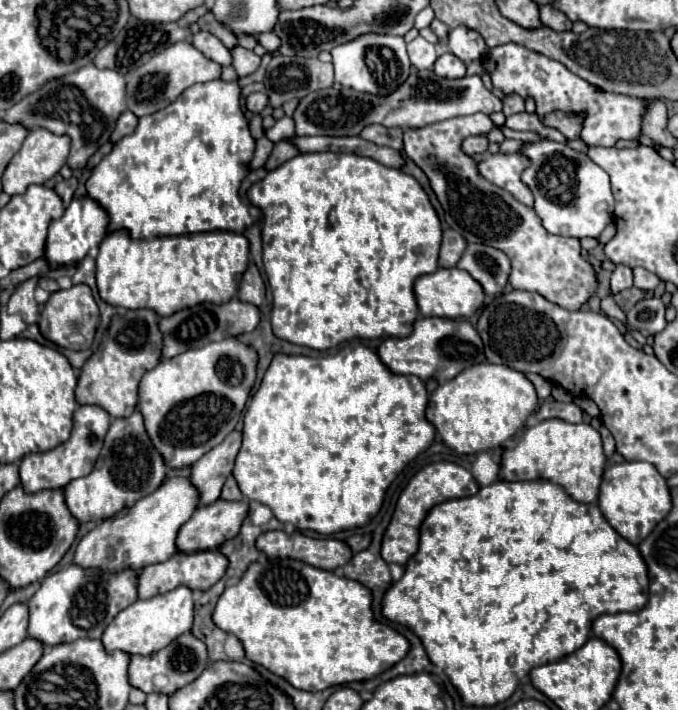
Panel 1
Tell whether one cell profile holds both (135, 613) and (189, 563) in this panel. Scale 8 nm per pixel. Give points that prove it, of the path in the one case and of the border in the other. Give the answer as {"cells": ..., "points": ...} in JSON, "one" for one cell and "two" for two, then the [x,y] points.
{"cells":"two","points":[[139,599],[147,600],[151,597],[171,592],[183,585],[194,592]]}

